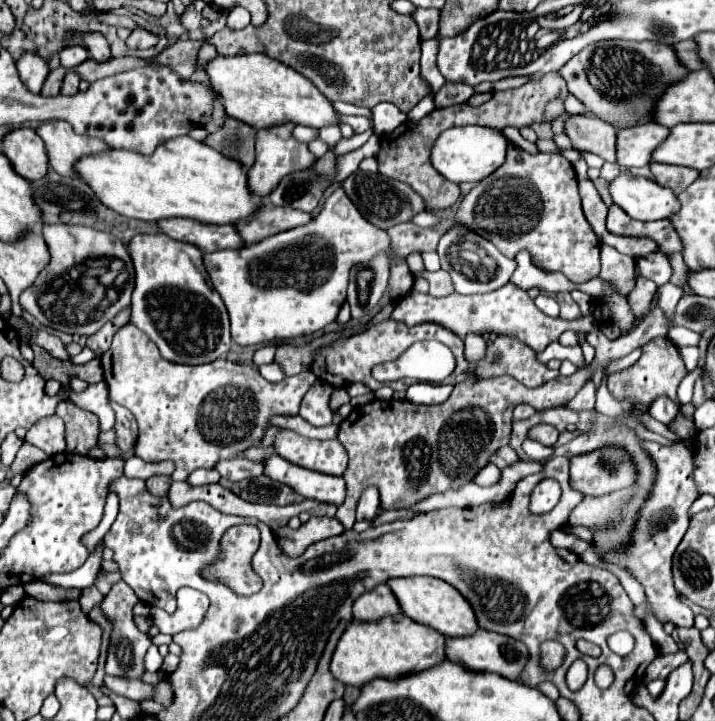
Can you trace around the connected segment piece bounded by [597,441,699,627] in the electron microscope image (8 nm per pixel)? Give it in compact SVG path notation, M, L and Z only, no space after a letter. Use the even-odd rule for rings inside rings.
M643 441L643 447L649 451L657 465L657 485L639 515L633 533L633 547L625 555L605 555L601 549L597 549L597 553L605 561L625 567L645 587L647 603L659 621L673 621L677 627L693 627L695 615L687 605L679 601L671 577L671 557L689 527L689 507L695 499L699 499L699 489L693 481L693 451L685 443L663 447L653 441Z

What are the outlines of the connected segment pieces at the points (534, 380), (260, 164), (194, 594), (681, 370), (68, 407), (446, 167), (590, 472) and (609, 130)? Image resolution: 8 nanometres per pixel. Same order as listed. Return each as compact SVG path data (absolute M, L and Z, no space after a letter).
M499 337L489 345L481 369L489 369L495 375L511 375L529 389L541 387L559 377L557 369L547 369L535 361L535 351L531 347L505 337Z
M285 123L285 125L275 125L275 127L267 127L267 129L261 129L257 131L257 159L255 159L255 165L247 171L249 175L249 187L251 191L257 195L269 195L273 191L273 187L277 187L277 183L291 171L295 169L305 169L309 167L315 157L309 153L307 145L305 143L299 143L291 137L291 129L295 125L293 123Z
M181 587L177 611L173 615L159 607L151 607L151 613L153 613L153 621L161 629L161 633L177 635L187 629L197 629L203 623L207 609L209 609L207 595L203 595L191 587Z
M659 337L659 339L653 339L651 343L647 343L643 347L643 355L635 365L631 365L631 367L627 367L623 371L611 373L607 383L609 383L609 393L615 399L627 399L633 405L651 407L651 403L655 399L669 397L679 407L683 407L681 401L677 399L677 387L679 387L679 383L683 381L685 375L687 375L687 369L685 369L685 363L683 363L677 347L667 337Z
M67 399L59 403L55 413L65 421L67 451L87 455L89 447L97 443L97 417Z
M477 125L453 127L443 131L435 141L431 151L431 163L445 179L451 179L453 183L481 181L505 163L507 149L509 149L509 139L501 129L477 127Z
M599 447L571 457L571 485L585 495L607 495L635 479L637 467L623 447Z
M573 115L565 121L565 129L577 151L591 151L605 161L615 163L617 129L595 115Z

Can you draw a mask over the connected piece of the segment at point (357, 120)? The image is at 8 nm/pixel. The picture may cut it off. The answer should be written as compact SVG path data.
M343 117L341 121L351 125L355 133L363 133L363 131L367 131L371 127L371 119L369 117Z

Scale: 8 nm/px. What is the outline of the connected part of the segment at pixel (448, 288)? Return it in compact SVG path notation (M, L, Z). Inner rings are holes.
M423 271L417 277L425 277L429 281L429 295L433 297L447 297L453 293L453 283L451 277L447 275L447 271Z

